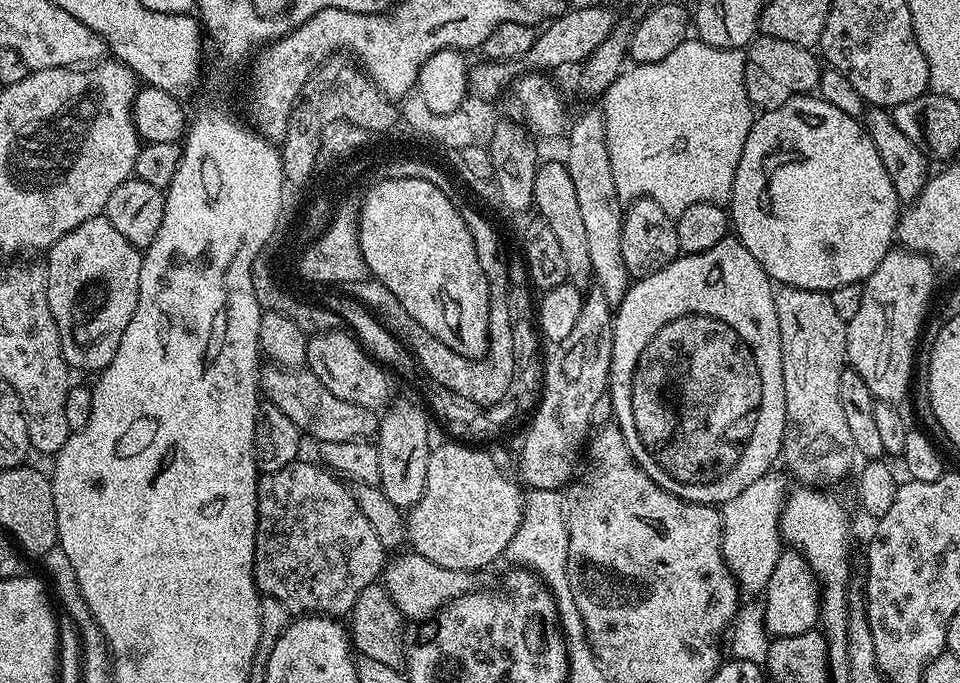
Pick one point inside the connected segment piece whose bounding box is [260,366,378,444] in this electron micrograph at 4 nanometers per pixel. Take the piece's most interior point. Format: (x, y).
(304, 399)

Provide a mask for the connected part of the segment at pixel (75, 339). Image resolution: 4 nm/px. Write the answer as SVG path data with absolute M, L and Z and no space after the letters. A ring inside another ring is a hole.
M100 215L82 222L59 238L47 249L46 255L50 314L54 314L54 322L58 326L64 361L68 363L69 369L81 368L84 372L99 374L106 366L110 366L114 354L118 354L122 334L126 334L126 326L130 326L134 318L140 293L141 249L126 242L126 238L114 230L107 216Z

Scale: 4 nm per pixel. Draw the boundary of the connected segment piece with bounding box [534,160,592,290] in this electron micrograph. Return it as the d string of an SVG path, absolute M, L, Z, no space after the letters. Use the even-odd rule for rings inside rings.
M552 160L549 164L541 163L534 178L534 208L539 219L545 220L558 237L562 246L562 255L566 258L566 274L568 280L581 290L589 287L592 280L590 253L586 239L586 229L583 227L582 217L578 211L578 198L574 191L574 182L570 179L567 163Z

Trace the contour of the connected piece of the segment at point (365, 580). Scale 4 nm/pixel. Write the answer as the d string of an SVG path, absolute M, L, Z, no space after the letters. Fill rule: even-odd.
M297 462L277 472L269 472L259 477L256 485L256 587L264 596L272 596L278 602L282 602L282 606L286 606L289 614L325 612L328 616L340 616L343 612L344 615L351 613L354 602L358 602L358 594L362 594L366 586L377 583L381 579L386 567L386 559L384 560L386 549L378 542L378 534L374 534L366 514L362 514L358 502L352 497L349 485L343 479L333 475L331 471L325 470L319 463L317 464Z

